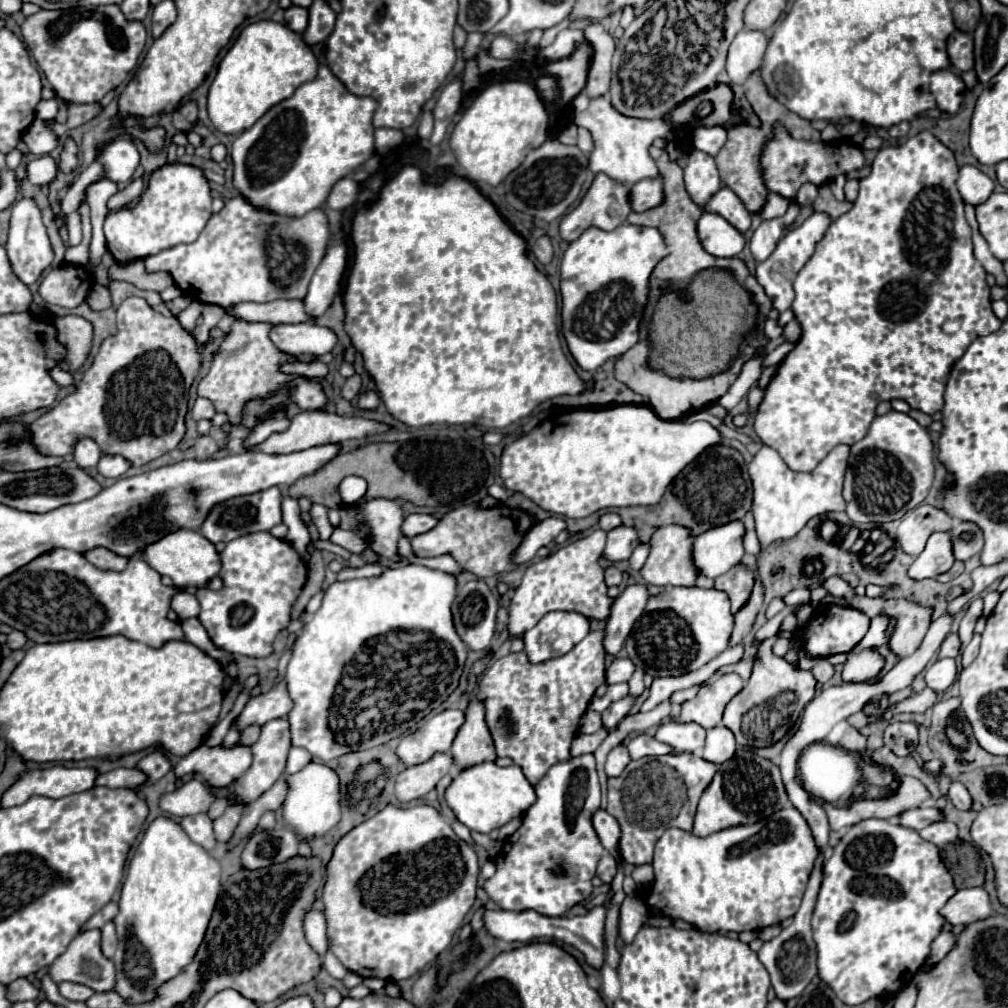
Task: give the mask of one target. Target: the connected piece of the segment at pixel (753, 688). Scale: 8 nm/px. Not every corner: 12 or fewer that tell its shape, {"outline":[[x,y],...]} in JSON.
{"outline":[[759,644],[723,724],[745,746],[771,746],[815,696],[811,670]]}

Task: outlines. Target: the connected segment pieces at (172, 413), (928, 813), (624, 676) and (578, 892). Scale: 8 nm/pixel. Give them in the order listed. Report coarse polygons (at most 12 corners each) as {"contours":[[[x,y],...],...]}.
{"contours":[[[143,298],[117,308],[41,454],[91,438],[143,466],[183,440],[203,352]],[[911,808],[899,816],[905,828],[921,830],[941,820],[937,808]],[[615,658],[607,668],[607,684],[629,682],[635,664],[629,658]],[[595,756],[555,764],[483,888],[561,916],[605,852]]]}

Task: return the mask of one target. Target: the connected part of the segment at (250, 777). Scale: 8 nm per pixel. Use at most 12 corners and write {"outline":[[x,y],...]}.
{"outline":[[271,720],[229,798],[257,800],[283,774],[289,722]]}

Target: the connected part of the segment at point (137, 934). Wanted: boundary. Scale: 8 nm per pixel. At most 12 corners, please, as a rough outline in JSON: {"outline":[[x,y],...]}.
{"outline":[[155,818],[129,862],[115,992],[147,1002],[203,942],[221,864]]}

